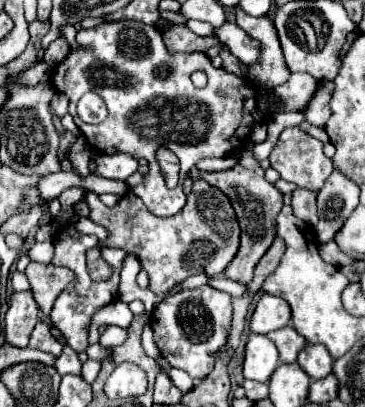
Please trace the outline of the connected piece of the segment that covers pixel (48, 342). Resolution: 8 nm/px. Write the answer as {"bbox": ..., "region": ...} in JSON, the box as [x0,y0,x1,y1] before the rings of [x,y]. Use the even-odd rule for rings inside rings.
{"bbox":[30,321,62,355],"region":[[[40,321],[34,327],[32,337],[30,337],[30,347],[40,349],[40,351],[48,351],[48,353],[54,353],[54,355],[60,355],[62,353],[62,343],[52,337],[50,325],[46,321]]]}

